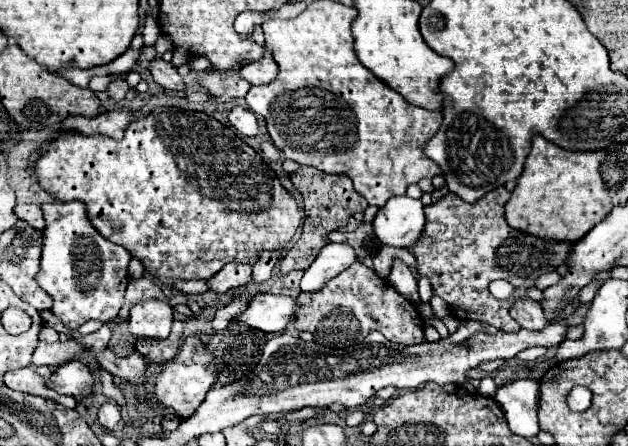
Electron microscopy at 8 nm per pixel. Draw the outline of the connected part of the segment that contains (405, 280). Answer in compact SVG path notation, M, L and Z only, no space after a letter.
M395 258L393 260L393 266L391 266L391 274L389 274L389 284L395 286L395 290L407 298L409 302L419 302L419 292L417 292L417 280L413 276L413 272L409 270L409 266Z

